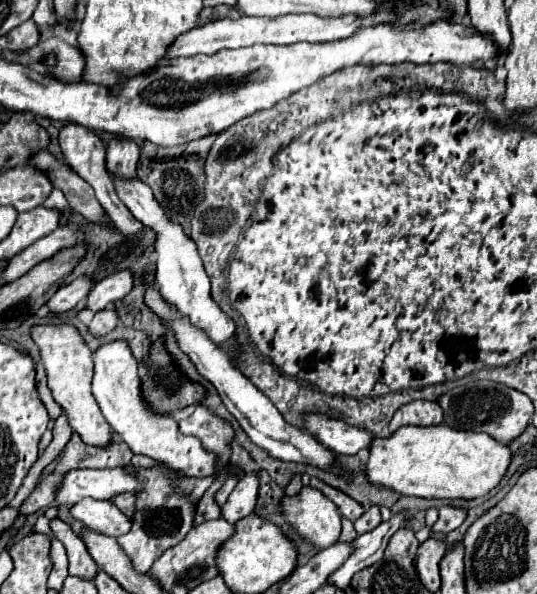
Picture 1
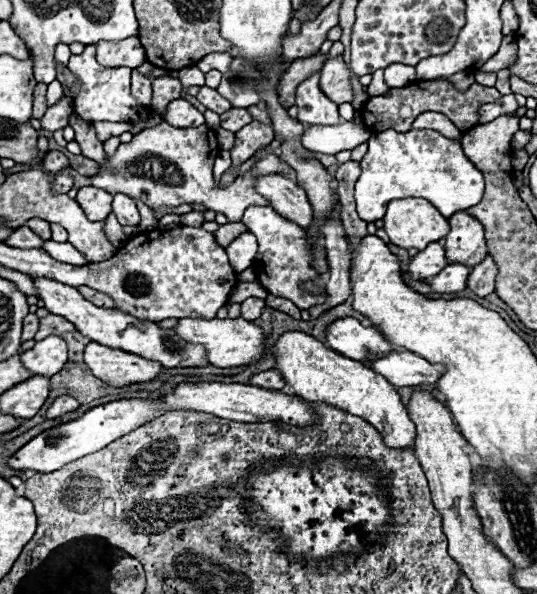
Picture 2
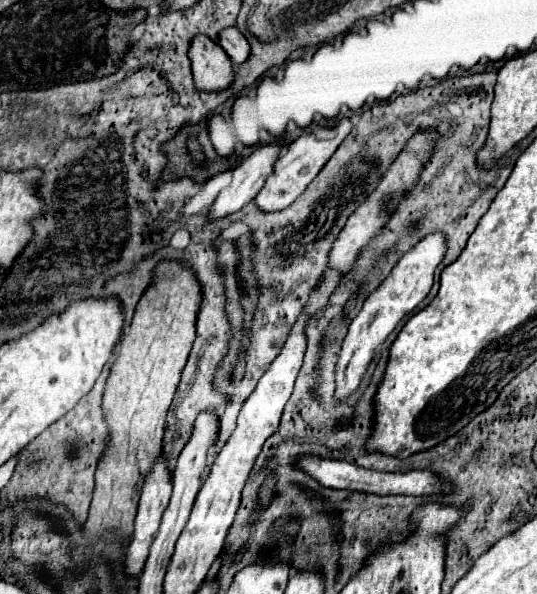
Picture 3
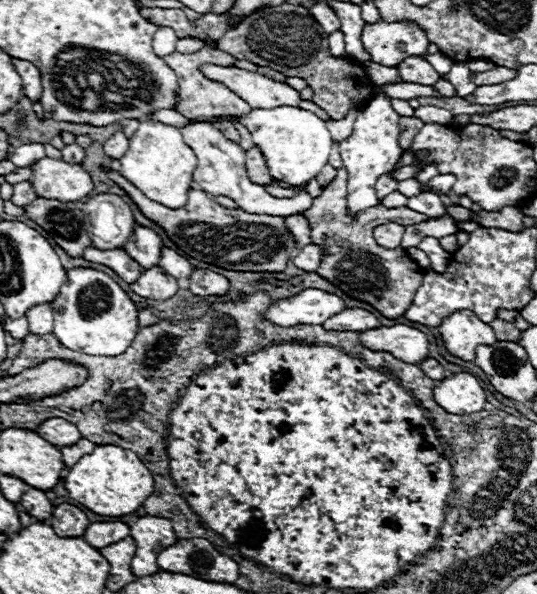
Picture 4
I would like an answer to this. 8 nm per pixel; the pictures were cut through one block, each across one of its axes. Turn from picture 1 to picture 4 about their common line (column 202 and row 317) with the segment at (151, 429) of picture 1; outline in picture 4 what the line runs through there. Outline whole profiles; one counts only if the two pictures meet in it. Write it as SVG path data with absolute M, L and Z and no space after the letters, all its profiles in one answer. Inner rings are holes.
M460 310L450 314L440 326L440 336L446 346L446 350L466 362L472 362L476 356L476 346L486 344L492 346L496 342L494 330L476 318L470 310Z

